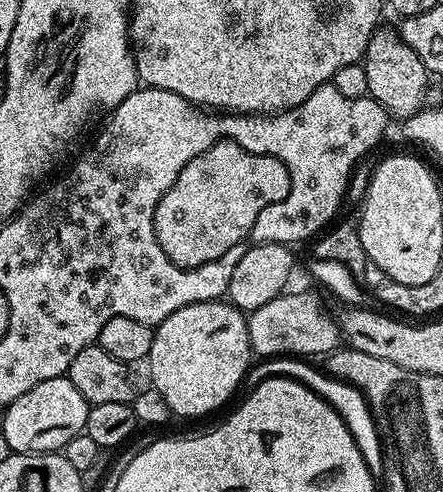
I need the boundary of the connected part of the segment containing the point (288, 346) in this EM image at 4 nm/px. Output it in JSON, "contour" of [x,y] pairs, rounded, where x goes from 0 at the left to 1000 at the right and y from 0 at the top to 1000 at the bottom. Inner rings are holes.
{"contour":[[[641,591],[619,602],[598,622],[558,642],[558,669],[569,717],[585,728],[727,726],[754,715],[770,699],[765,652],[729,628],[729,618],[702,593]]]}

